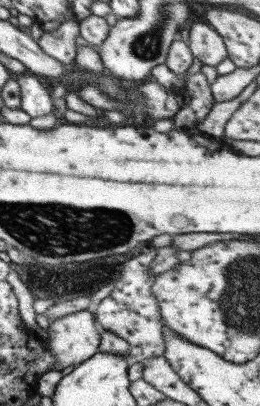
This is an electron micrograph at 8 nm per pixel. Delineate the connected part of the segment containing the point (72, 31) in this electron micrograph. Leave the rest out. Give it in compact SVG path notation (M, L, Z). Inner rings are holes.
M69 17L62 20L62 24L56 26L55 30L45 32L36 43L49 57L71 64L71 61L76 59L76 39L79 33L79 21Z

